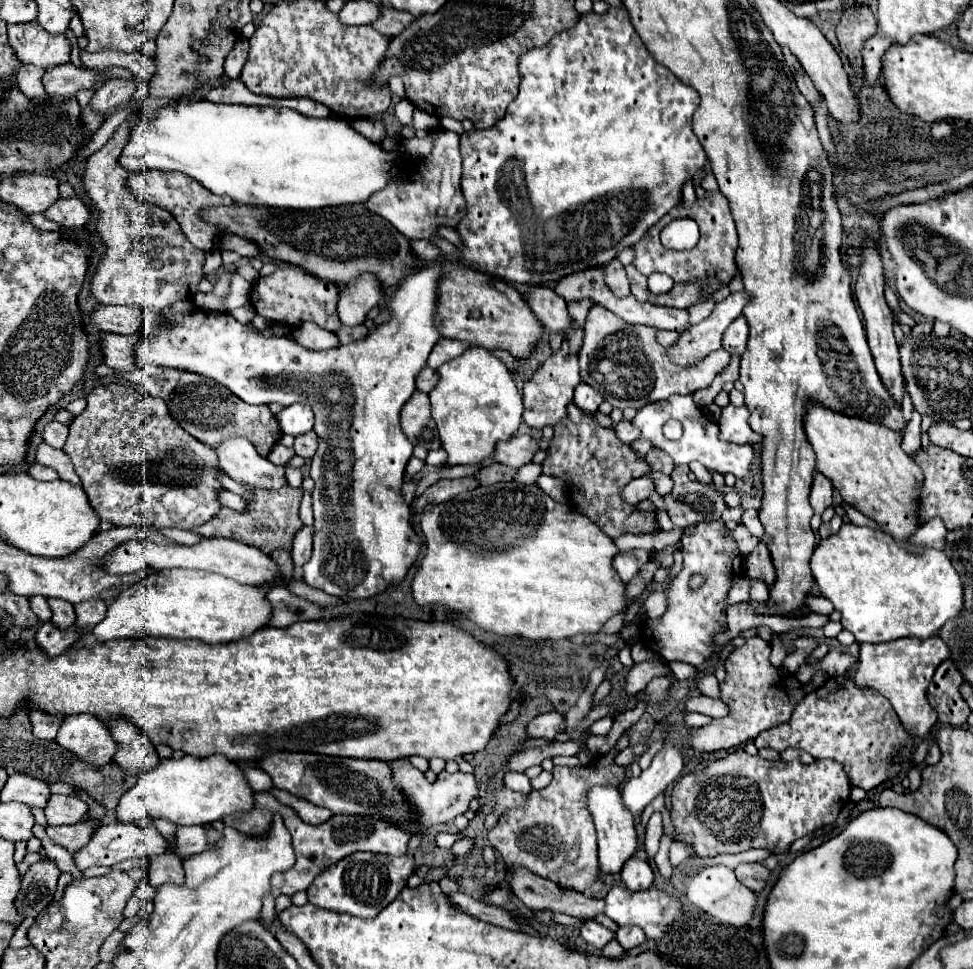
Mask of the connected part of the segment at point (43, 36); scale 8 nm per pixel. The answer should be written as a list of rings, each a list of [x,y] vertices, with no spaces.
[[[35,20],[9,26],[9,44],[21,62],[45,70],[71,60],[71,44],[65,34],[49,34]]]

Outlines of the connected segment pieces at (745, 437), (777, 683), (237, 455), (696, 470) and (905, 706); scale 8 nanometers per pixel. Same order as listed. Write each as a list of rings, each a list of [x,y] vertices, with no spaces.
[[[727,404],[719,418],[719,430],[721,430],[719,438],[733,444],[759,444],[761,436],[749,428],[747,418],[749,412],[745,406],[737,408],[733,404]]]
[[[749,638],[741,648],[735,648],[731,656],[725,660],[727,680],[721,684],[721,700],[729,704],[731,712],[727,718],[713,720],[709,726],[697,728],[689,736],[689,746],[699,752],[715,752],[739,746],[743,742],[755,740],[755,736],[767,728],[779,726],[791,718],[793,708],[805,696],[799,680],[785,670],[773,668],[769,664],[771,646],[769,642],[757,638]]]
[[[231,436],[227,442],[215,446],[215,452],[221,470],[235,482],[263,490],[279,490],[287,482],[283,466],[275,466],[259,456],[255,448],[239,436]]]
[[[691,462],[689,468],[691,468],[691,472],[699,478],[699,482],[703,482],[705,486],[711,484],[711,474],[709,474],[709,470],[707,470],[703,464],[699,464],[699,462]]]
[[[929,636],[927,640],[899,638],[883,644],[861,644],[855,684],[857,688],[871,688],[883,694],[893,704],[903,728],[911,736],[927,738],[937,726],[937,712],[927,700],[927,686],[937,666],[947,658],[949,648],[939,636]]]

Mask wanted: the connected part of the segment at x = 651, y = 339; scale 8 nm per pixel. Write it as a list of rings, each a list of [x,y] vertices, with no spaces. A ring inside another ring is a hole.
[[[599,304],[589,310],[583,332],[585,338],[579,352],[581,380],[599,390],[601,396],[615,408],[643,408],[645,404],[665,400],[671,394],[693,394],[707,388],[731,362],[731,356],[721,348],[691,368],[679,368],[667,358],[665,348],[657,344],[655,328],[627,324]]]

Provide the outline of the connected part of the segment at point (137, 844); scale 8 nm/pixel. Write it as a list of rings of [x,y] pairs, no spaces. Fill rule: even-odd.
[[[117,822],[117,824],[103,824],[95,830],[91,842],[79,850],[73,860],[75,860],[75,866],[79,870],[85,870],[85,868],[91,868],[91,866],[113,866],[113,864],[119,864],[123,860],[129,860],[129,858],[145,858],[145,856],[157,856],[157,854],[163,854],[167,850],[167,840],[157,832],[155,826],[149,826],[149,828],[141,828],[139,824],[131,822],[131,824],[123,824],[123,822]]]

